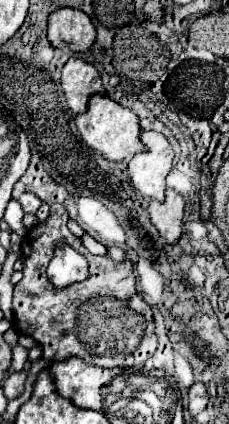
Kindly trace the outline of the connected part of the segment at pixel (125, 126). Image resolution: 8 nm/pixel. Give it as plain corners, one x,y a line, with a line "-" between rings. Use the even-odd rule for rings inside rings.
92,95
88,101
88,109
84,113
76,115
76,127
78,127
82,141
90,149
104,155
108,161
124,161
136,153
144,151
144,143
140,141
138,123
140,123
138,117
130,109
118,105
116,101
112,101
106,95

